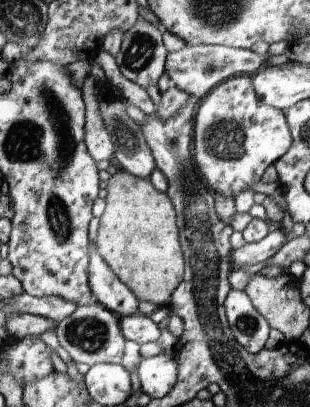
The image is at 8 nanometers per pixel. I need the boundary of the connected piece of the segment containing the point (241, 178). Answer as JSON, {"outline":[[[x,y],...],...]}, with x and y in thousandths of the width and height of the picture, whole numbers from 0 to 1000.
{"outline":[[[810,187],[745,189],[639,246],[623,292],[619,373],[635,418],[687,472],[752,482],[810,464],[861,408],[939,359],[942,334],[916,273],[829,246]]]}

